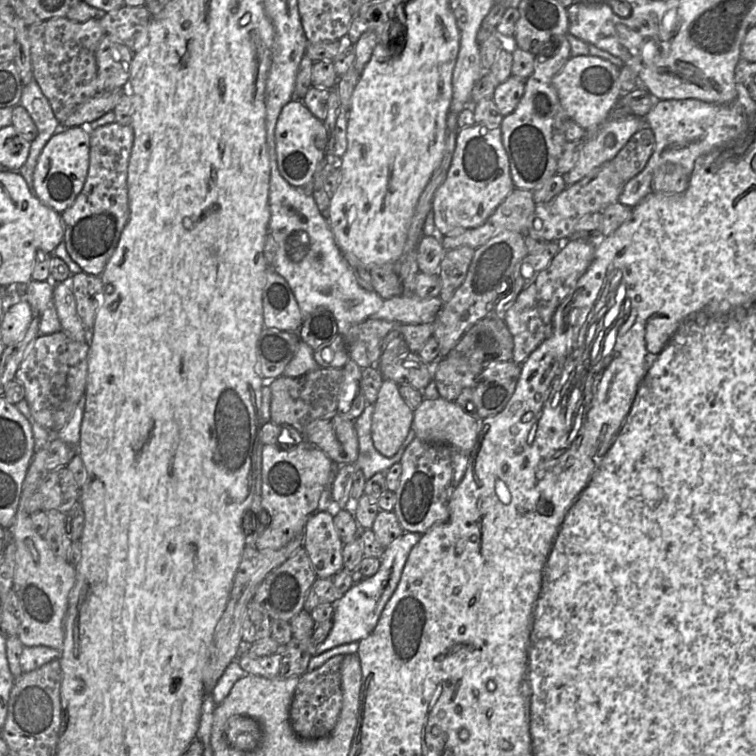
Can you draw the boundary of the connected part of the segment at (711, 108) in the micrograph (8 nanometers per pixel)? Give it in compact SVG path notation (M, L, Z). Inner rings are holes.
M735 80L736 97L725 104L709 103L695 98L658 100L645 117L647 126L655 136L655 149L645 167L625 183L618 202L631 208L639 204L652 192L653 175L663 164L677 164L690 176L698 157L737 141L745 141L748 136L745 136L743 86L743 83Z

